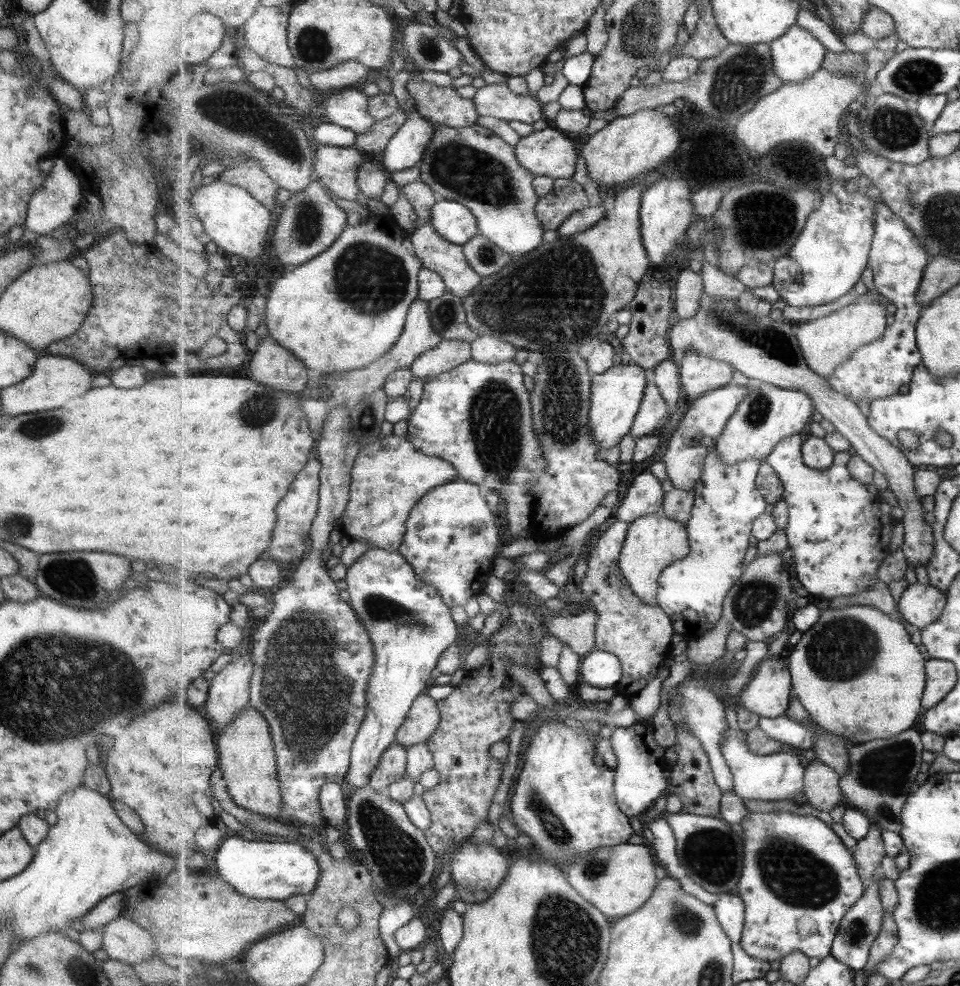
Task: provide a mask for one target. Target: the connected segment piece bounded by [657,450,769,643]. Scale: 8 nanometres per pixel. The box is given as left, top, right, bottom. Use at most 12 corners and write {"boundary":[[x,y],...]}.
{"boundary":[[714,450],[686,526],[689,557],[657,602],[687,643],[721,621],[769,506],[758,458]]}

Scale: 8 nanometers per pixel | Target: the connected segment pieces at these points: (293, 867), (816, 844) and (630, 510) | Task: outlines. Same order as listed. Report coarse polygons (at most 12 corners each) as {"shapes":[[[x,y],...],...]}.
{"shapes":[[[229,838],[212,866],[257,900],[308,897],[320,862],[295,842]],[[821,818],[741,827],[753,958],[832,956],[867,889]],[[649,470],[637,475],[617,520],[631,524],[663,510],[666,490]]]}

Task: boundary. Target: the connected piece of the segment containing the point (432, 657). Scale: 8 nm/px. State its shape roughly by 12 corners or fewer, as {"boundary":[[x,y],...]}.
{"boundary":[[400,551],[347,569],[376,647],[347,773],[370,784],[459,628]]}

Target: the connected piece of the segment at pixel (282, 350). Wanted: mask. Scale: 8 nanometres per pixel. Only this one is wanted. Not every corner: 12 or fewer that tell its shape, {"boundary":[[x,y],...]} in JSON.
{"boundary":[[270,334],[251,379],[283,392],[309,387],[309,369]]}

